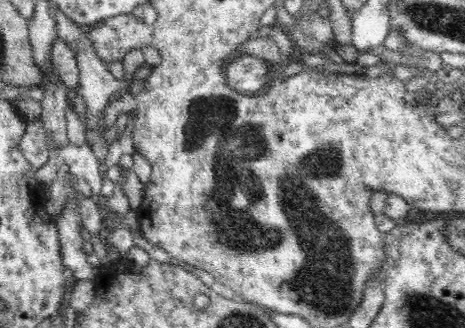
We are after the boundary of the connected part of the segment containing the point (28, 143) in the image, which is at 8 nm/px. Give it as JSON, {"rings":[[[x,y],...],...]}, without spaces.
{"rings":[[[41,120],[27,121],[26,129],[19,143],[25,158],[36,169],[40,169],[49,160],[47,135]]]}

